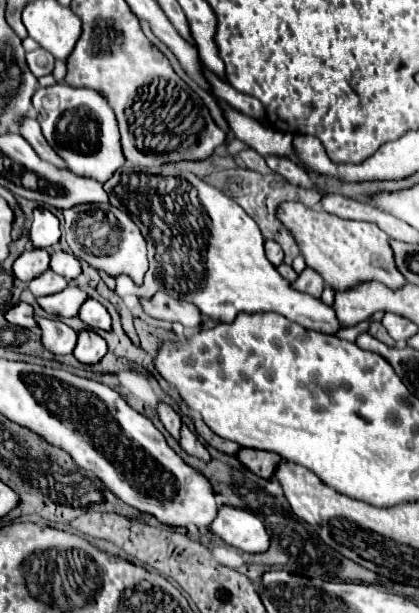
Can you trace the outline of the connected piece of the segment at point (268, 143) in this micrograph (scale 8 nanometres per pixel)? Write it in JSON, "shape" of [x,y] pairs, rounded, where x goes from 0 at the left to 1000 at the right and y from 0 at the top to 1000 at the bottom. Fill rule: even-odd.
{"shape":[[[523,165],[523,171],[537,181],[537,194],[542,194],[547,207],[556,210],[561,223],[585,230],[589,237],[599,237],[618,253],[628,253],[628,256],[637,256],[647,250],[680,253],[680,256],[695,256],[704,266],[714,266],[714,259],[699,246],[699,237],[695,237],[695,230],[699,230],[695,217],[671,217],[647,207],[628,207],[609,194],[547,175],[537,165]]]}

